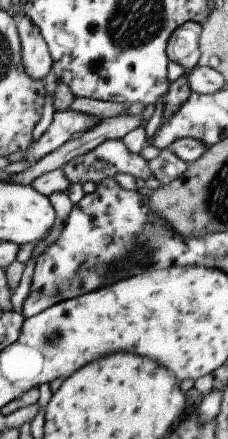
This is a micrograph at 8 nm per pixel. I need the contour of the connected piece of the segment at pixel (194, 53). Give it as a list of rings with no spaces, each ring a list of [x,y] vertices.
[[[192,21],[181,24],[172,31],[165,44],[167,60],[182,66],[185,72],[200,64],[199,34],[201,26]]]

